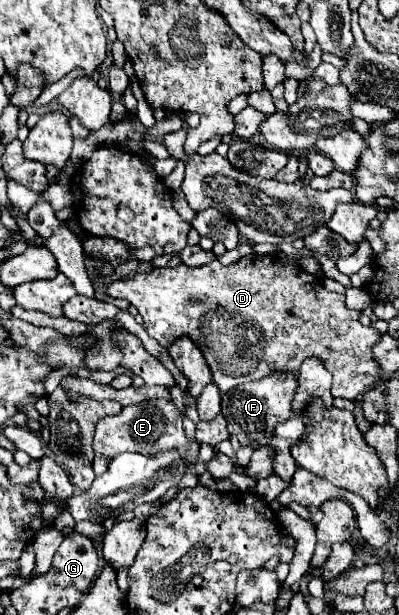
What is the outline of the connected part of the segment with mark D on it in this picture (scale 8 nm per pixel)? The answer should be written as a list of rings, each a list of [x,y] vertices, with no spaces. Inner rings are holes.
[[[251,253],[229,267],[221,265],[217,259],[203,267],[159,267],[149,273],[135,273],[133,277],[123,277],[109,283],[107,295],[111,295],[113,299],[127,299],[143,317],[147,333],[163,347],[169,347],[171,341],[179,339],[179,335],[183,333],[189,335],[203,351],[213,373],[213,381],[219,385],[221,393],[231,391],[231,387],[239,383],[261,379],[263,375],[267,375],[267,371],[273,369],[295,371],[307,357],[319,357],[325,369],[333,375],[333,397],[355,401],[359,399],[359,395],[363,395],[363,391],[369,391],[375,383],[379,383],[381,371],[379,365],[371,359],[371,347],[379,339],[379,331],[375,331],[373,327],[363,327],[359,323],[359,313],[347,309],[343,293],[325,289],[303,267],[281,261],[277,255]],[[249,345],[259,345],[257,357],[251,357],[247,353]]]

